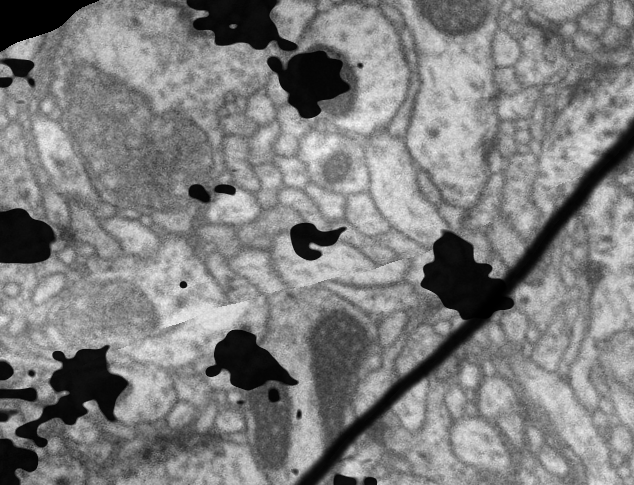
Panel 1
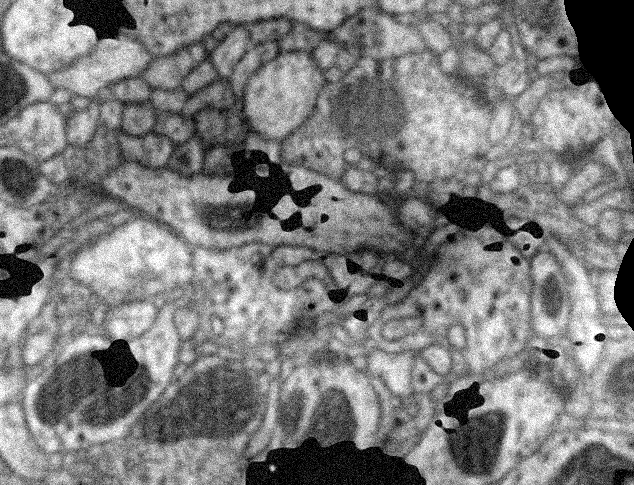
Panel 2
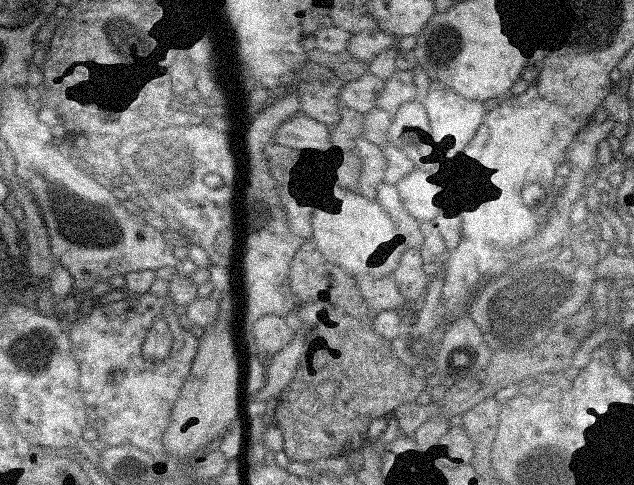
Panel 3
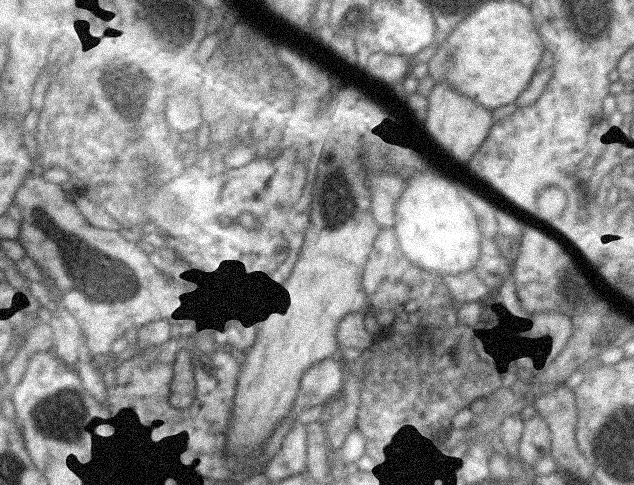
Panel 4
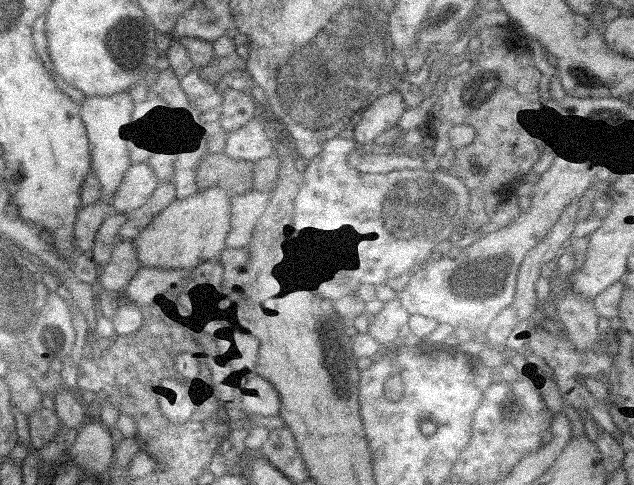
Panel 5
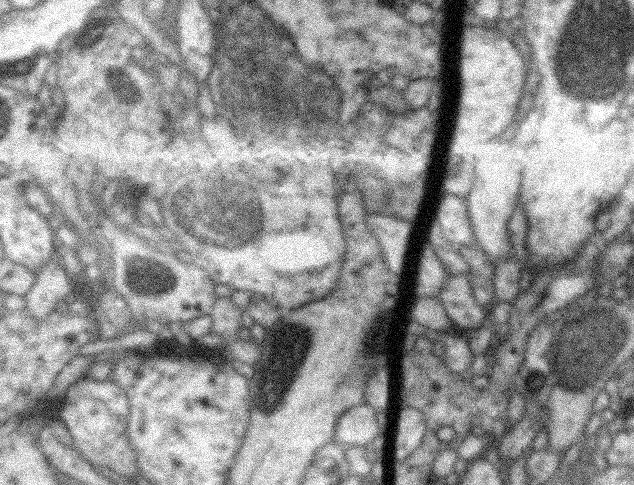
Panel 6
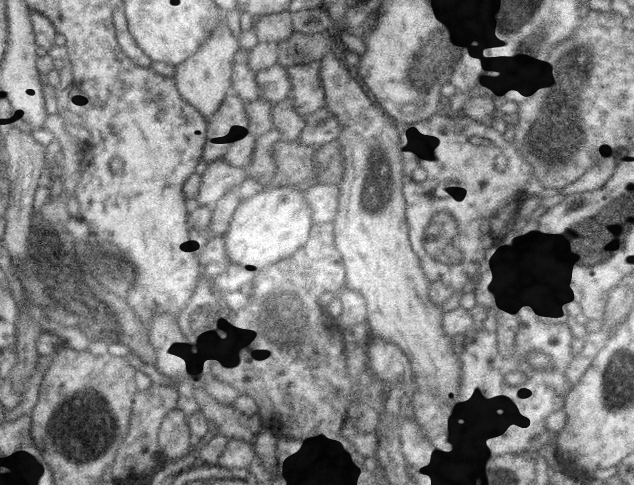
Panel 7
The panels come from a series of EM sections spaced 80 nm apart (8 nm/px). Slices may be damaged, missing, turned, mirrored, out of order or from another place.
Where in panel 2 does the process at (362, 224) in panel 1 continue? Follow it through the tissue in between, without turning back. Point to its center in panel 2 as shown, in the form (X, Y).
(229, 51)

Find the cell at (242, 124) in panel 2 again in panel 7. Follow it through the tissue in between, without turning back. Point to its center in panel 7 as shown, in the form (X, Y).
(295, 168)

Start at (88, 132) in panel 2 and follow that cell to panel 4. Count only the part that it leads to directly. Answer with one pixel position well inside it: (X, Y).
(382, 71)

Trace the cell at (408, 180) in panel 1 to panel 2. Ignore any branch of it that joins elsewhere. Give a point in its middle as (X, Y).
(118, 56)

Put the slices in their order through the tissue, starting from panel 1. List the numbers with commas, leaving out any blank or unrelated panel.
1, 6, 5, 3, 4, 7, 2

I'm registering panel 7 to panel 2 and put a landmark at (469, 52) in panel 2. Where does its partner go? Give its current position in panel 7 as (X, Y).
(239, 425)

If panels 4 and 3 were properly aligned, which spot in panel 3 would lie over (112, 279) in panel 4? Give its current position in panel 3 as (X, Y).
(95, 226)

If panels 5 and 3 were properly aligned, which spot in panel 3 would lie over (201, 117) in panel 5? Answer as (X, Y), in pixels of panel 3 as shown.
(352, 112)

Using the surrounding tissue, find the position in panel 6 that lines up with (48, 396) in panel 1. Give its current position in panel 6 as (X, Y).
(98, 257)

